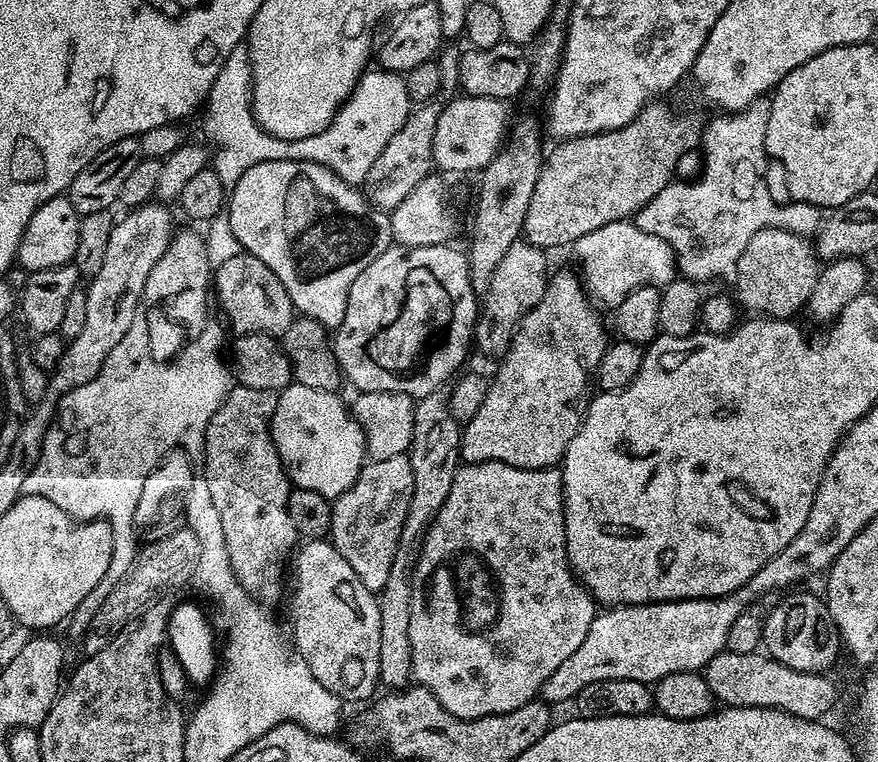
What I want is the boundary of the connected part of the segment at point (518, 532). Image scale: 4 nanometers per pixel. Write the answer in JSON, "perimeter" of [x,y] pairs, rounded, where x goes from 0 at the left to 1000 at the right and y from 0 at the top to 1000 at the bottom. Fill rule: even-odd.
{"perimeter":[[[551,604],[547,609],[528,609],[521,613],[517,622],[517,630],[513,638],[513,646],[508,648],[508,659],[499,669],[499,675],[492,682],[487,697],[483,699],[482,710],[476,720],[476,734],[472,741],[472,756],[477,762],[476,772],[483,778],[475,781],[472,787],[469,801],[469,812],[473,822],[467,827],[467,853],[469,854],[469,885],[473,896],[481,903],[487,903],[490,911],[494,911],[494,916],[499,916],[499,921],[503,921],[503,927],[508,932],[513,932],[513,937],[517,937],[527,945],[539,945],[540,942],[549,942],[550,940],[562,940],[563,937],[576,937],[590,932],[590,927],[599,927],[606,919],[612,917],[616,909],[622,890],[626,887],[645,866],[649,864],[649,858],[654,858],[654,853],[663,845],[663,837],[667,837],[667,827],[672,827],[672,816],[681,802],[680,789],[675,787],[673,777],[656,760],[651,741],[647,738],[647,723],[645,722],[645,706],[642,705],[642,627],[641,623],[632,613],[626,614],[591,614],[590,612],[581,612],[573,609],[566,604]],[[495,819],[524,819],[524,824],[492,824]]]}

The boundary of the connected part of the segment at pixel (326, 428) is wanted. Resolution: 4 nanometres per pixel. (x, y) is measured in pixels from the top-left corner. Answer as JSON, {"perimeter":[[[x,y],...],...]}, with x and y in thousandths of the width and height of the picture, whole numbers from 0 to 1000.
{"perimeter":[[[336,501],[320,510],[315,518],[313,541],[308,555],[310,577],[322,605],[325,618],[336,639],[358,643],[379,656],[395,646],[417,606],[418,588],[415,568],[400,539],[390,533],[383,514],[362,512]]]}

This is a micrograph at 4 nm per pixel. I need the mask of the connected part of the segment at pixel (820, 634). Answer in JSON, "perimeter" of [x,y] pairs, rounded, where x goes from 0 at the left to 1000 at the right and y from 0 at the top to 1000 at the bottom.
{"perimeter":[[[907,777],[895,783],[890,793],[882,794],[875,808],[869,810],[869,854],[887,871],[903,877],[907,882],[942,883],[943,875],[959,861],[957,835],[952,831],[943,794],[933,781],[929,782],[920,777]]]}

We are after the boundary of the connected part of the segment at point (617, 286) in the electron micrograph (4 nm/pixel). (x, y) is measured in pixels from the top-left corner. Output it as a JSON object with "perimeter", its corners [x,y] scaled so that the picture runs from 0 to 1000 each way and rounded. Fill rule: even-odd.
{"perimeter":[[[719,287],[681,297],[681,302],[656,315],[654,329],[669,387],[680,400],[689,399],[692,407],[702,406],[708,391],[724,378],[755,375],[772,362],[770,335],[765,332],[764,323],[745,307],[736,307],[736,302],[728,299]]]}

